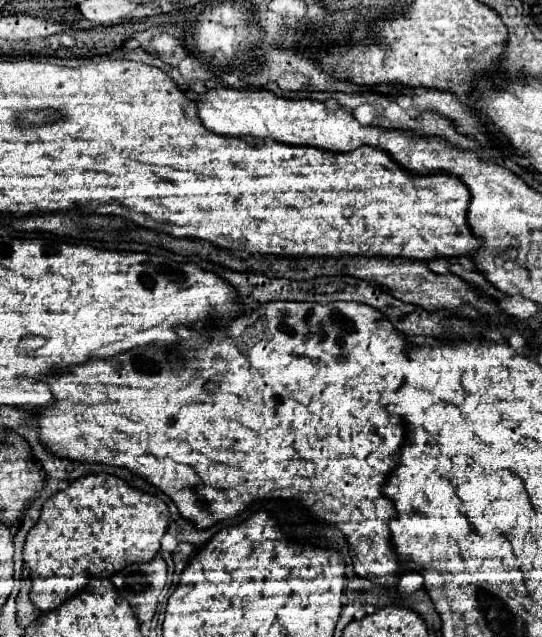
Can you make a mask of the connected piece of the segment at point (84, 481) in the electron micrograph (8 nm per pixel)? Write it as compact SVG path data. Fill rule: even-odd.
M99 473L73 481L65 491L45 501L37 525L29 531L23 559L31 571L31 601L39 611L53 611L73 595L85 591L89 579L109 579L131 563L147 563L159 553L159 541L169 523L169 509L157 495L141 493L123 479Z

